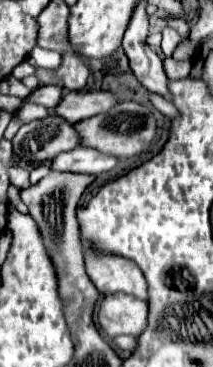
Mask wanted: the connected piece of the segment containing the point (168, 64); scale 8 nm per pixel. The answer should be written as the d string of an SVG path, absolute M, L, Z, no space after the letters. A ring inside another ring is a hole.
M173 57L163 59L163 67L169 79L181 79L187 77L191 71L191 61L175 61Z

